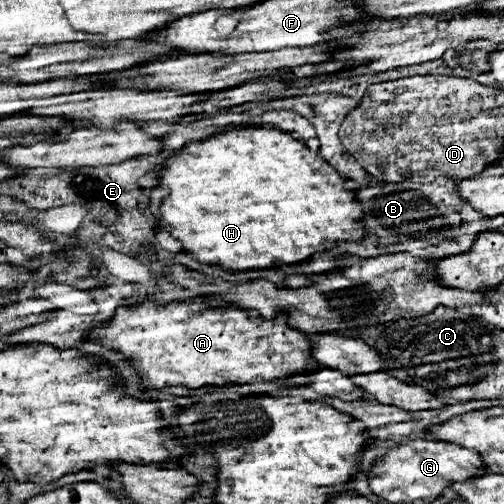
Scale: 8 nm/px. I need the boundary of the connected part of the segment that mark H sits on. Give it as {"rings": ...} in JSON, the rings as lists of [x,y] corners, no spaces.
{"rings":[[[272,125],[246,127],[240,131],[218,133],[206,141],[188,143],[186,147],[176,151],[160,171],[160,185],[150,189],[150,207],[152,207],[152,213],[158,219],[160,227],[164,227],[172,237],[176,237],[178,241],[184,243],[184,251],[188,251],[200,263],[220,265],[228,271],[252,271],[252,269],[270,269],[270,267],[278,267],[278,265],[302,263],[302,261],[308,261],[310,257],[314,257],[316,253],[330,251],[340,241],[362,241],[366,235],[364,225],[358,223],[364,217],[364,211],[360,209],[360,203],[356,201],[356,193],[352,193],[344,187],[344,177],[332,165],[328,165],[318,153],[310,151],[304,141],[294,139],[292,135],[280,131]]]}

